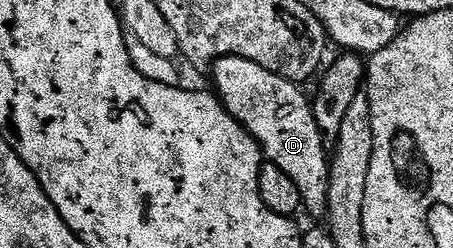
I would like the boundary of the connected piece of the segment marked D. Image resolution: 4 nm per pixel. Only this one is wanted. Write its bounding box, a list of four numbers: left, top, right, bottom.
[212,56,330,221]

